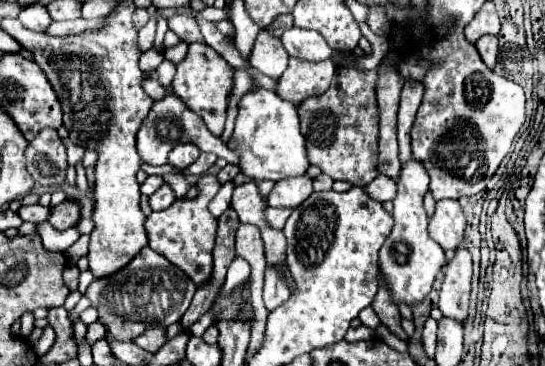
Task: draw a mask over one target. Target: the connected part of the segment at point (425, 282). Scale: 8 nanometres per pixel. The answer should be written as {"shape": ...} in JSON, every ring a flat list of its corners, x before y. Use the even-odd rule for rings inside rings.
{"shape":[[410,160,408,164,402,166,398,180,398,196,394,198,394,210,392,210,394,228,378,252,378,268,384,278,384,286,386,290,390,290,390,296,394,298,396,306,408,304,412,308,414,304,426,300,436,280,436,274,446,264,444,250,426,232,428,216,424,212,422,198,428,192,428,182,430,182,428,172,420,162]]}

